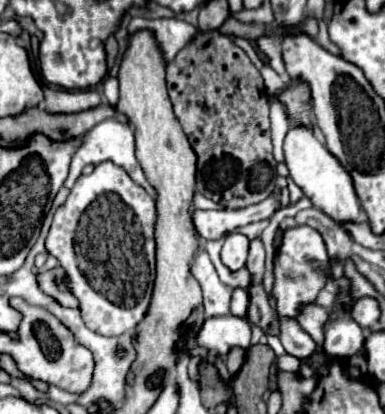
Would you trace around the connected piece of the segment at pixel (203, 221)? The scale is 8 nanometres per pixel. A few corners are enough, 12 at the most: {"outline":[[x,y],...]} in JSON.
{"outline":[[273,194],[245,208],[194,210],[200,238],[219,240],[239,226],[271,218]]}

